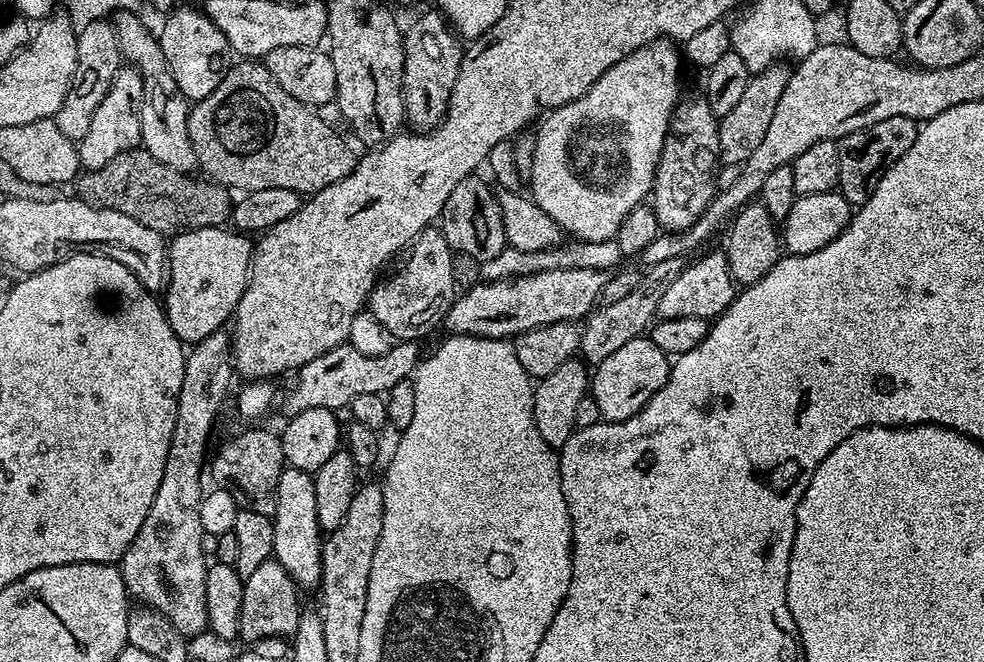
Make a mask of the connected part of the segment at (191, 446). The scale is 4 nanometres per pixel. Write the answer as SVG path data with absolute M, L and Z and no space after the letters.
M221 330L210 334L206 338L202 338L197 344L191 345L190 351L184 357L184 373L182 374L182 390L178 394L178 414L176 415L176 425L174 426L174 434L170 438L170 450L166 454L166 470L162 470L162 482L158 486L158 494L154 494L154 506L150 506L150 514L146 514L146 522L142 522L142 530L138 530L138 534L134 534L134 542L130 542L130 546L124 551L124 556L118 561L118 567L124 585L128 591L129 597L133 601L139 602L145 608L153 608L158 610L158 614L172 623L180 633L186 638L193 638L201 631L202 633L208 626L208 614L206 612L206 574L208 573L209 561L206 554L202 550L202 538L205 536L202 530L202 518L198 518L198 510L202 506L202 498L206 491L205 485L200 485L200 479L206 476L206 460L204 464L204 455L208 452L208 439L212 436L212 427L216 424L216 419L220 416L220 411L224 408L224 399L228 396L228 391L232 388L232 376L234 377L234 365L232 363L232 342L227 331Z

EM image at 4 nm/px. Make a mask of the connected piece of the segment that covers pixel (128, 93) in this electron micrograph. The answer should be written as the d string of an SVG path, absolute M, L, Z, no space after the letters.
M122 66L110 82L110 90L106 90L106 98L98 102L98 110L94 110L94 119L90 122L90 130L86 130L86 138L78 141L80 149L80 166L84 170L98 170L106 166L106 162L114 162L118 154L131 152L141 147L140 143L140 107L142 106L142 78L138 70L131 66Z

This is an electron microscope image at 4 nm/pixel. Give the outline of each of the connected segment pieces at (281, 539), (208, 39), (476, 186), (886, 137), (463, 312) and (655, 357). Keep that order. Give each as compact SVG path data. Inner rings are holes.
M285 467L284 473L278 478L278 498L276 499L276 514L272 517L274 526L274 550L272 551L274 559L282 562L286 566L286 574L301 589L315 589L320 583L322 574L322 533L318 526L318 502L314 498L313 473L303 472L297 468Z
M199 7L173 8L163 17L164 25L158 28L158 39L162 46L162 54L166 54L166 62L170 66L170 74L174 74L174 82L178 82L178 90L189 102L195 102L214 94L216 87L224 80L224 73L229 67L230 49L226 42L226 34L210 22L210 18Z
M480 174L462 178L462 182L458 182L454 190L450 190L450 198L446 198L446 206L442 206L438 224L446 242L452 247L453 253L461 257L462 255L469 256L477 262L494 258L506 246L502 210L496 200L496 192L488 189L489 181L485 180L480 177Z
M899 116L898 118L882 118L882 122L874 122L874 126L866 126L862 130L854 130L840 137L838 141L838 170L840 171L838 190L847 198L849 204L859 206L871 198L874 186L878 186L882 174L886 174L886 170L894 166L894 162L898 162L898 158L902 158L902 154L906 154L910 146L914 146L917 131L917 121Z
M551 268L506 280L479 282L448 309L446 328L452 334L515 338L526 330L567 320L583 321L600 304L605 270Z
M647 335L626 342L616 353L595 365L590 376L590 394L605 423L621 424L637 415L649 399L669 380L671 359Z

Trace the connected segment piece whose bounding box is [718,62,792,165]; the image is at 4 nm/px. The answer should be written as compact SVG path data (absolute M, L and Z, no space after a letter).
M777 62L770 65L762 72L757 72L751 77L742 93L742 99L730 109L730 114L719 117L718 123L718 160L721 165L739 164L746 162L755 148L766 138L766 129L774 118L774 109L782 99L782 90L786 90L786 82L790 82L792 68L787 63Z

